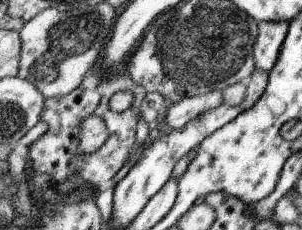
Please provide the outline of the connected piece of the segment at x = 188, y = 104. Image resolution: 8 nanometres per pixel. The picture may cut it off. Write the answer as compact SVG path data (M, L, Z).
M213 90L203 95L186 97L178 102L171 103L165 109L164 130L182 128L188 121L195 119L199 114L220 106L222 101L222 91Z

